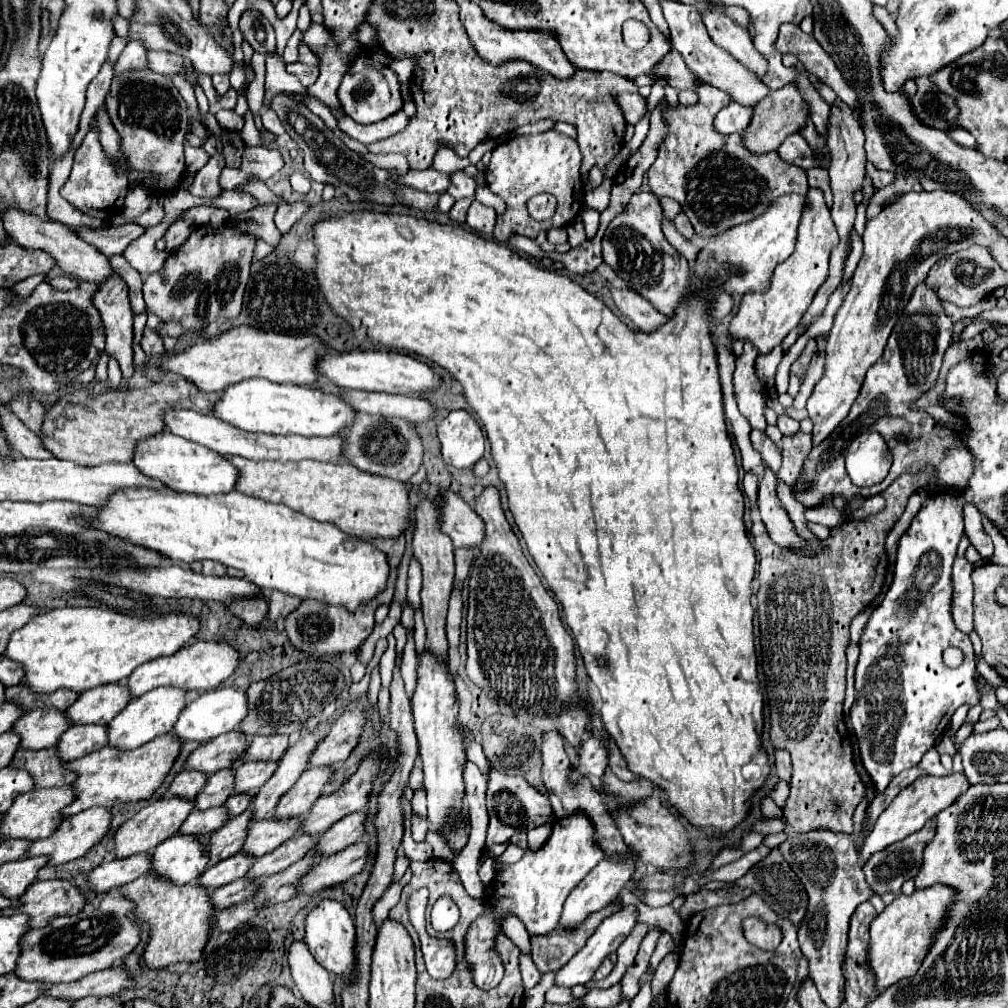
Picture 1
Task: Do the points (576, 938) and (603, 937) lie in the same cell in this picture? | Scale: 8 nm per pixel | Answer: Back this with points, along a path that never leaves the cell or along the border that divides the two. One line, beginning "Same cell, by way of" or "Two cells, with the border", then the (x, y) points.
Two cells, with the border (557, 971), (562, 966), (565, 966), (586, 945), (588, 938), (594, 934), (602, 920), (617, 912), (621, 906)

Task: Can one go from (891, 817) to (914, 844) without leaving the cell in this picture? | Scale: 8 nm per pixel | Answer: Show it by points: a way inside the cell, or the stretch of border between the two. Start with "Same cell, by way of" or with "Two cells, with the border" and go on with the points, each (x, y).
Two cells, with the border (863, 863), (866, 863), (872, 854), (921, 830), (926, 825), (926, 822), (932, 822)

